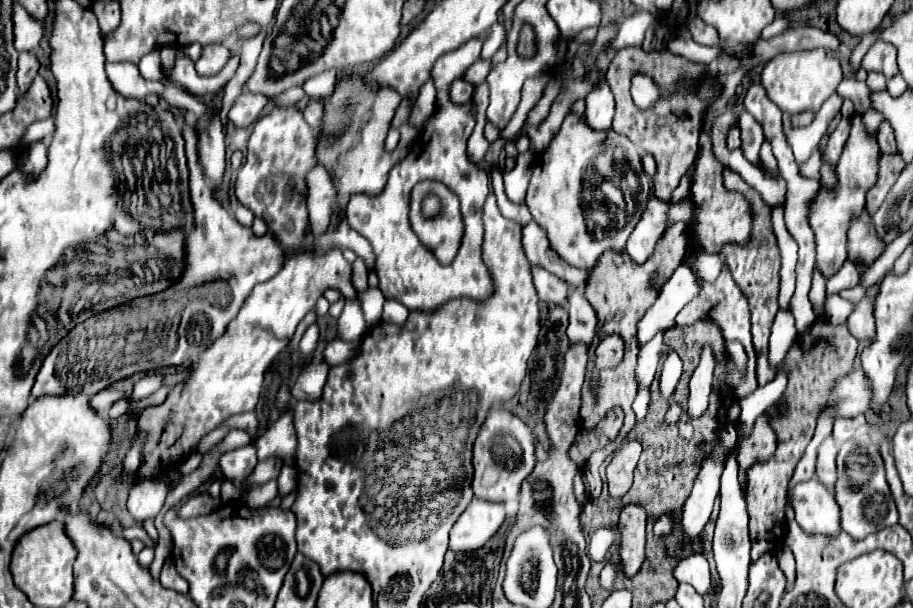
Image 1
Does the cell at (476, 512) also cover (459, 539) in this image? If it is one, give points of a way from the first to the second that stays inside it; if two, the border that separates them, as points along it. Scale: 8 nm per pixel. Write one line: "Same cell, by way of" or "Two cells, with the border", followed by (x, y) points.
Same cell, by way of (466, 540)

